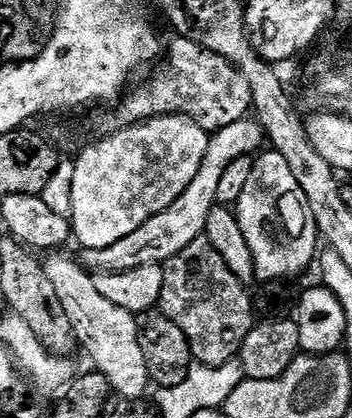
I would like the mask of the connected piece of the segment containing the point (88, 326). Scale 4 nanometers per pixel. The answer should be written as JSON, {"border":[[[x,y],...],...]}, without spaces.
{"border":[[[54,252],[45,259],[48,280],[56,287],[56,297],[68,316],[74,329],[74,337],[90,353],[95,362],[97,373],[110,381],[111,391],[120,398],[142,398],[146,386],[151,385],[148,364],[144,364],[144,352],[140,352],[140,340],[136,332],[138,323],[135,315],[124,308],[116,308],[96,288],[91,271],[77,261],[69,262],[61,258],[61,253]]]}

